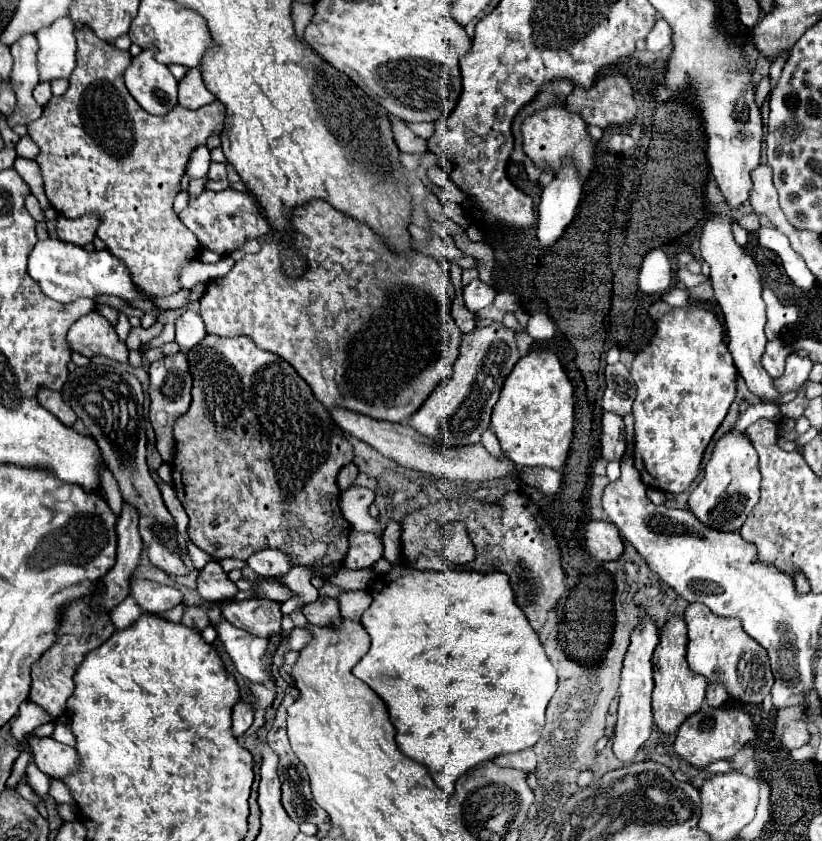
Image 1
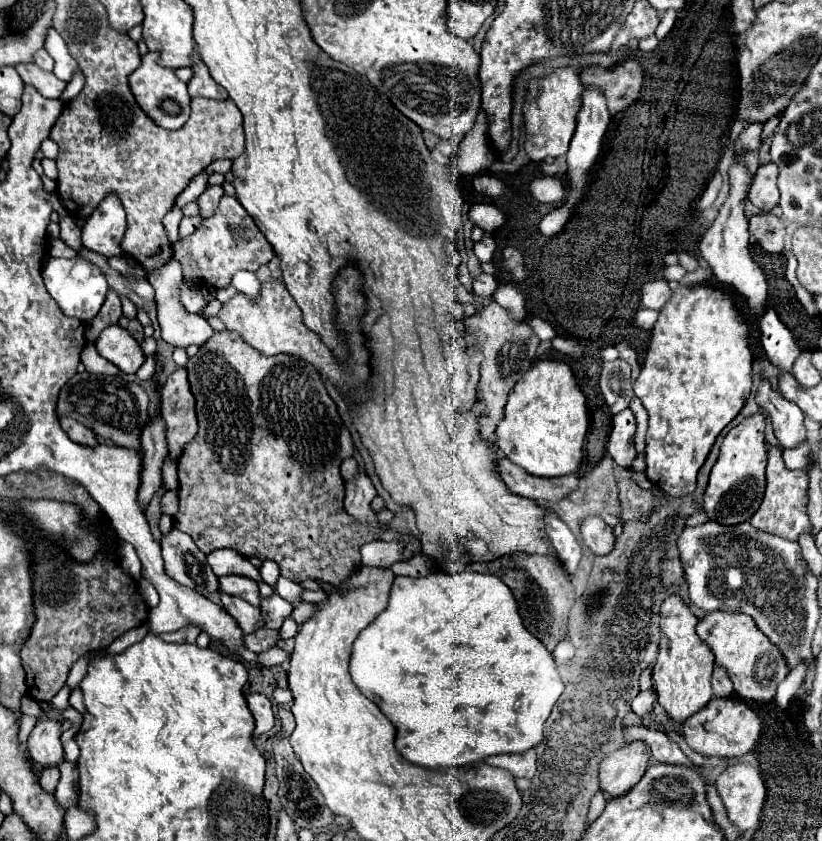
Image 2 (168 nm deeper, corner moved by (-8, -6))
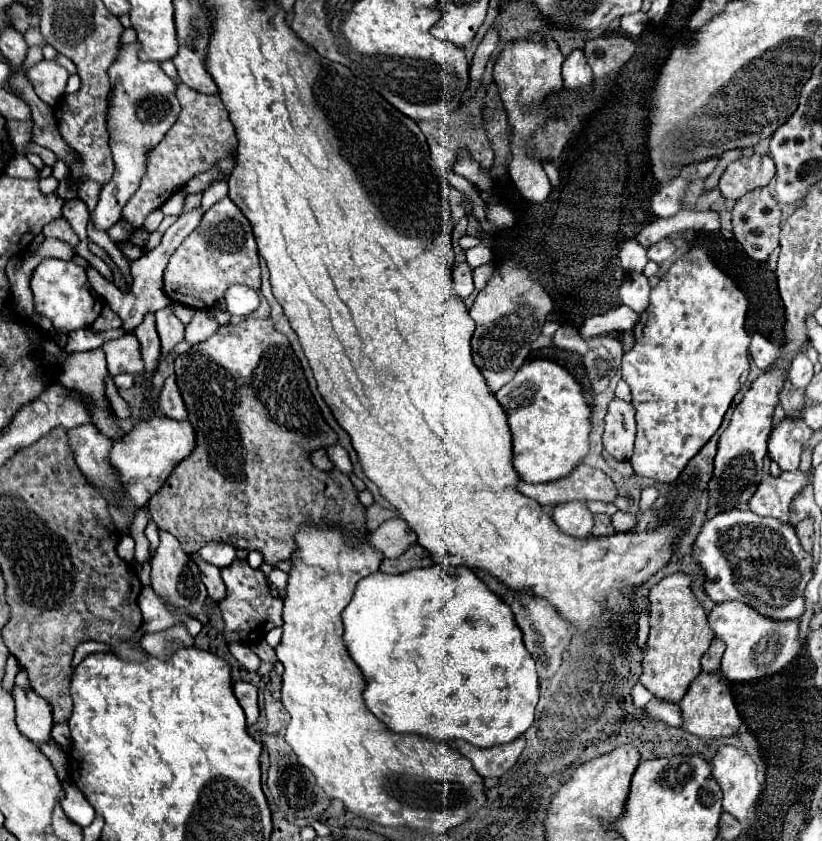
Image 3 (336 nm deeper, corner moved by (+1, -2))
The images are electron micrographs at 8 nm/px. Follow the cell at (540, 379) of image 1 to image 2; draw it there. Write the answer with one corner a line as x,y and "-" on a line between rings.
540,360
510,392
504,416
496,428
496,444
506,458
534,476
566,476
574,474
582,460
586,428
586,398
580,392
568,364

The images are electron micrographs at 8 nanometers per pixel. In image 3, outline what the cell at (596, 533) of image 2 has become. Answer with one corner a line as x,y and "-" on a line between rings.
583,502
557,504
551,510
555,524
569,536
589,536
593,528
593,514

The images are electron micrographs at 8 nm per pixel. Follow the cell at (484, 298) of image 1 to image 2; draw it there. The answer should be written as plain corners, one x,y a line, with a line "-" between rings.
480,274
474,280
474,294
484,298
484,300
492,300
492,294
494,294
496,288
498,288
498,280
490,274

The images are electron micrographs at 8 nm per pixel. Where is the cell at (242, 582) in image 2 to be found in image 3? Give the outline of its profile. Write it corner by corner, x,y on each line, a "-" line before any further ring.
235,560
229,566
221,568
221,578
227,586
225,598
219,602
219,610
225,620
223,636
225,636
227,644
233,644
233,642
251,644
257,638
259,640
265,638
265,634
269,630
283,624
283,618
281,618
283,602
281,602
281,598
273,598
269,594
269,582
261,570
251,568
247,564
247,560

